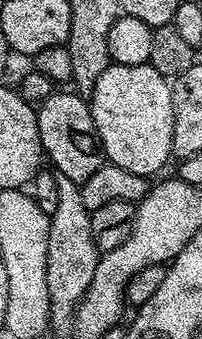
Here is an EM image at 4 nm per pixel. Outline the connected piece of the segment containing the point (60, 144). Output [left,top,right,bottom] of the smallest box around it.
[36,89,107,184]

